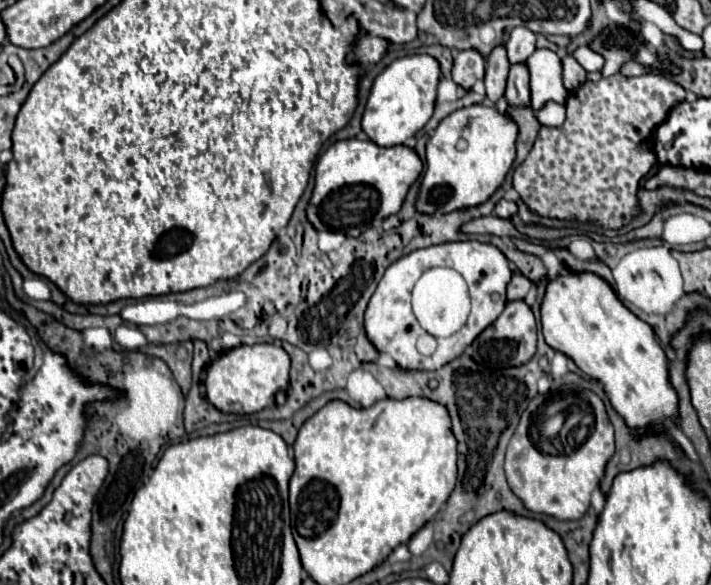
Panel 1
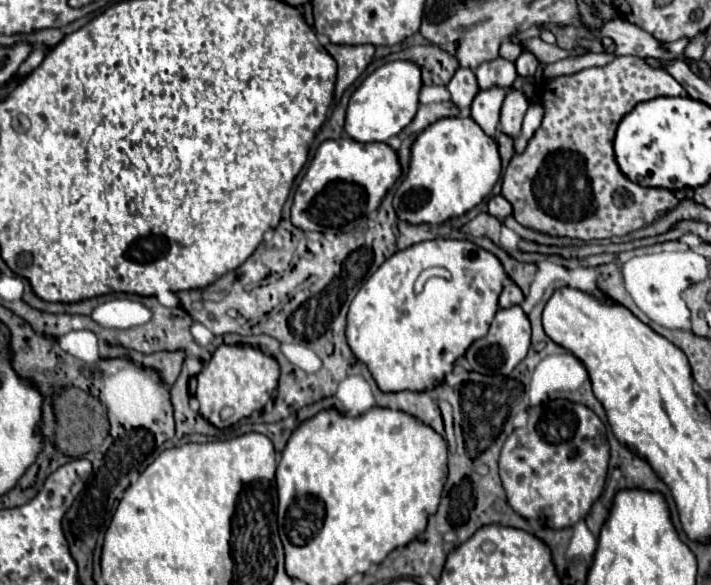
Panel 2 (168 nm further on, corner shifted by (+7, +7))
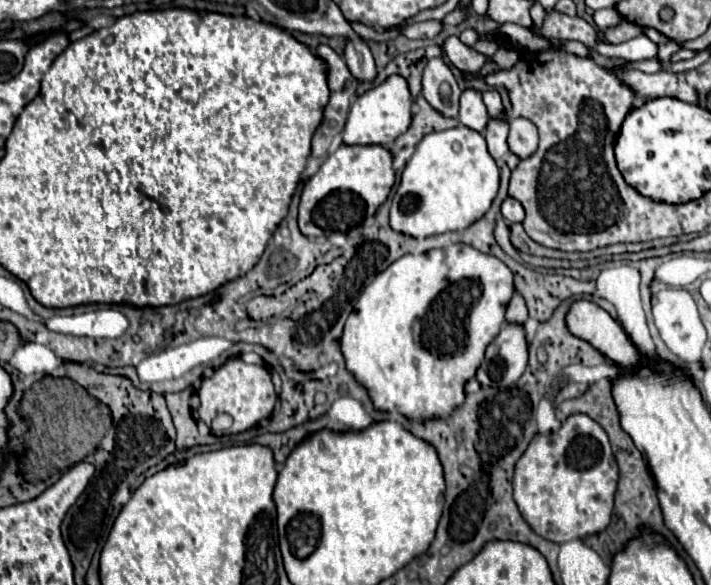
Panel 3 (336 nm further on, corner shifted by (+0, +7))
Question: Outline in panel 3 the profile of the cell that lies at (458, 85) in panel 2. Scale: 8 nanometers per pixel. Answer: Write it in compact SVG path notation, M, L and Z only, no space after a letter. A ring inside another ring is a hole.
M465 90L461 96L461 110L459 110L459 122L479 134L485 134L485 124L489 122L487 108L481 100L481 94L477 90Z

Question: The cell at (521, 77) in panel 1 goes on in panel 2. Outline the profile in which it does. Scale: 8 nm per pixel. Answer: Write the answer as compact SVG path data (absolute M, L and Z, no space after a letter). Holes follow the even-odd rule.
M510 86L506 90L506 98L504 98L502 112L500 112L500 128L502 128L502 132L516 138L520 134L522 118L526 114L528 106L530 106L530 100L526 98L526 94L522 90L516 90L516 88Z

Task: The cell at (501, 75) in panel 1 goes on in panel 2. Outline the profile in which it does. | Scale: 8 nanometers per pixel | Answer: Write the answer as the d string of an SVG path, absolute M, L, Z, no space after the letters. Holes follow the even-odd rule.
M492 86L488 90L480 90L478 96L472 102L470 116L478 122L478 126L488 134L496 136L498 130L498 118L500 118L500 106L506 96L506 90L500 86Z

